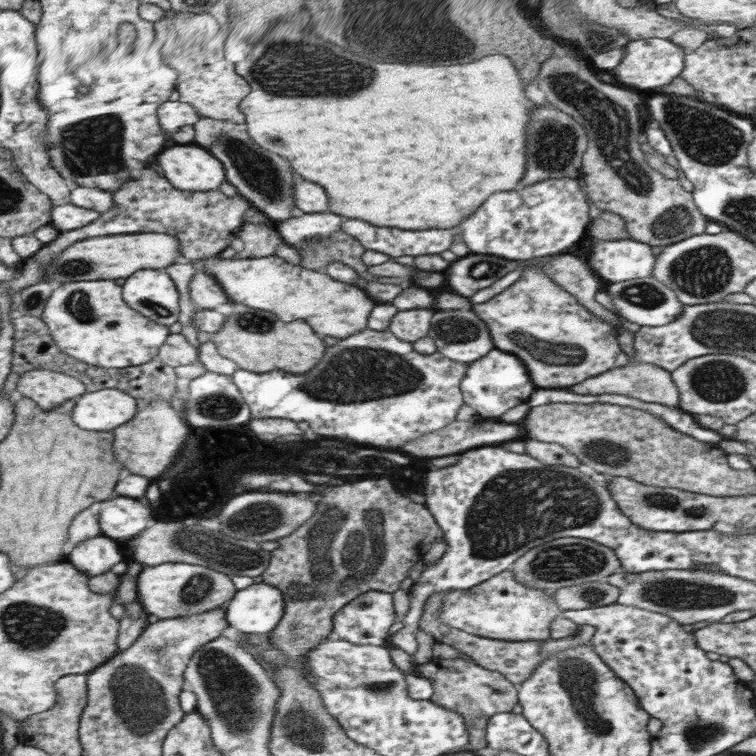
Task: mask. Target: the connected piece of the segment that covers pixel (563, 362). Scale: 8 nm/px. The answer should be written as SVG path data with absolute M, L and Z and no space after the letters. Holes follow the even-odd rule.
M531 264L524 268L520 280L516 280L502 294L484 304L474 304L472 310L476 310L488 326L492 326L496 348L522 358L532 382L540 388L568 388L584 382L586 378L608 373L620 354L616 340L618 332L614 332L610 322L604 322L564 287L556 284L540 266ZM520 338L528 338L528 350L526 342L518 348Z

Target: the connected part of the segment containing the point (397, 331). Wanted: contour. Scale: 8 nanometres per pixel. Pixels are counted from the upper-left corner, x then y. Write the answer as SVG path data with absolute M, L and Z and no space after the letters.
M426 308L404 310L394 316L388 329L399 339L414 344L419 338L426 336L430 328L430 318L432 318L432 310L426 310Z

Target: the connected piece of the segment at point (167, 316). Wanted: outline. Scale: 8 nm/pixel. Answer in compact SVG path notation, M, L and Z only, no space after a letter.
M140 270L124 280L128 306L154 322L170 326L179 319L179 292L162 270Z

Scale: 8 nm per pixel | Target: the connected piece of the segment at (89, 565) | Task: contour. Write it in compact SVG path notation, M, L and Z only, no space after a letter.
M106 534L82 541L74 550L70 550L69 561L83 570L90 578L118 569L118 564L124 562L124 552L121 541L113 539Z

